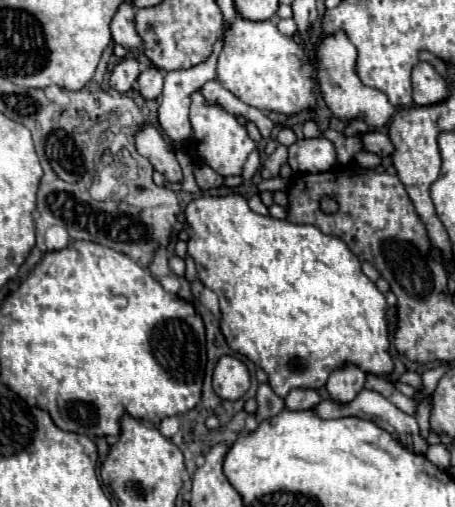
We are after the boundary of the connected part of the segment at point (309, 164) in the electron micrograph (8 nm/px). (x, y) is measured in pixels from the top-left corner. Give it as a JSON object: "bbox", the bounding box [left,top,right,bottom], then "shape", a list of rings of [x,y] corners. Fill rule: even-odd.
{"bbox":[288,137,337,173],"shape":[[[317,137],[317,139],[299,139],[291,147],[288,147],[288,165],[293,171],[301,173],[317,173],[317,171],[329,171],[337,161],[335,147],[329,139]]]}

